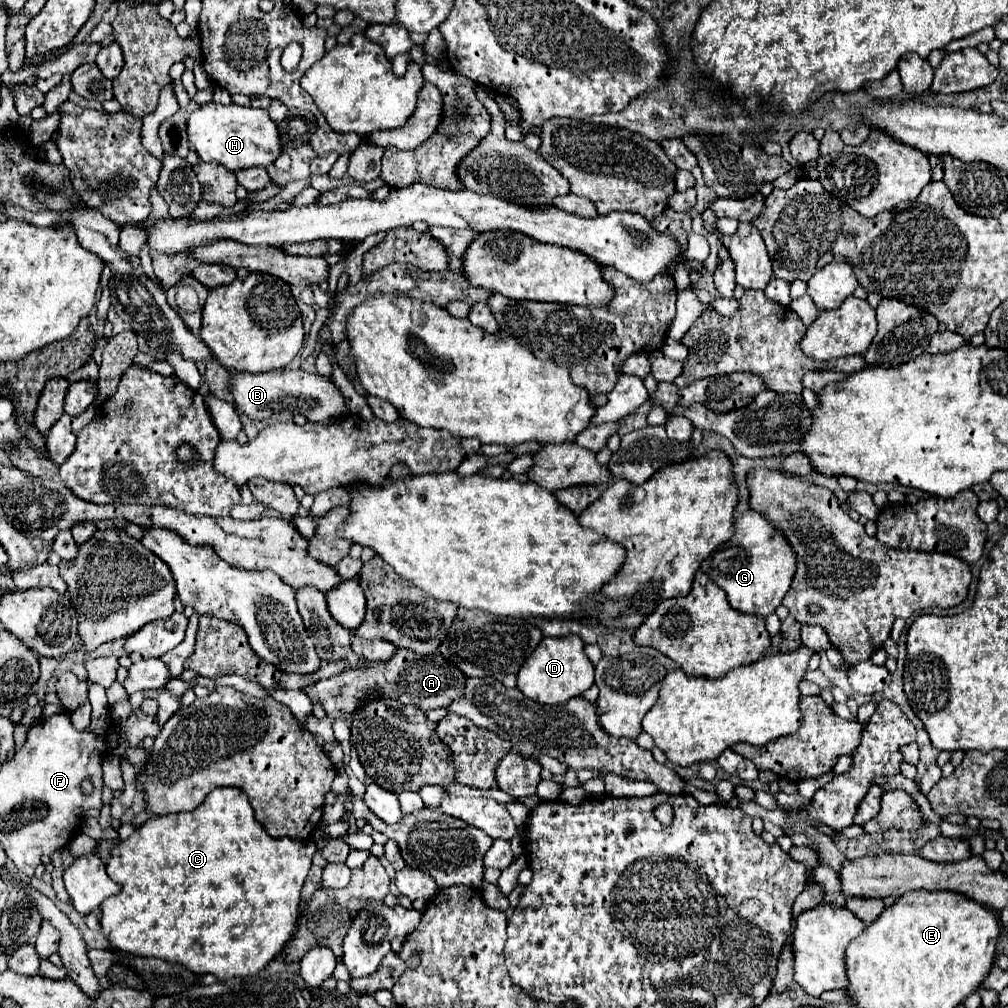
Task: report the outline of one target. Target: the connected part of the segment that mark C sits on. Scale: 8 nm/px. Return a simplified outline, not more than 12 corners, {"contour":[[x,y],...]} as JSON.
{"contour":[[213,789],[117,843],[113,949],[257,975],[317,847]]}

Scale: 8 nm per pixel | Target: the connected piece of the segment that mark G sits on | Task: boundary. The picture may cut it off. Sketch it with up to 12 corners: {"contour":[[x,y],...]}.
{"contour":[[757,511],[703,563],[733,609],[771,615],[795,553]]}

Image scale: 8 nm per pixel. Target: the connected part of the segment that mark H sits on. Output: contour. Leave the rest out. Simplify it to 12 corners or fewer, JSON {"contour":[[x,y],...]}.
{"contour":[[211,101],[187,119],[201,161],[229,171],[283,153],[267,111]]}

